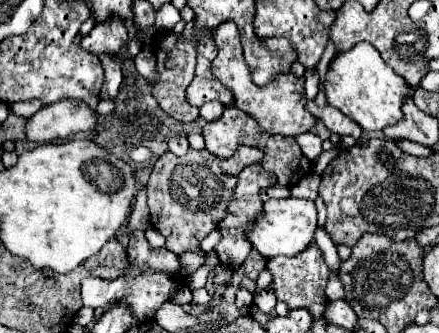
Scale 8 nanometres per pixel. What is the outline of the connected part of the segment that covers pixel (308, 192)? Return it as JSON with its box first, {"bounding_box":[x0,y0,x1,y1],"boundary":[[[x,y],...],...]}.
{"bounding_box":[291,171,319,201],"boundary":[[[311,171],[307,177],[303,177],[303,181],[299,181],[297,185],[291,187],[291,195],[295,195],[297,198],[311,199],[315,201],[317,199],[317,187],[319,187],[319,175],[315,171]]]}

